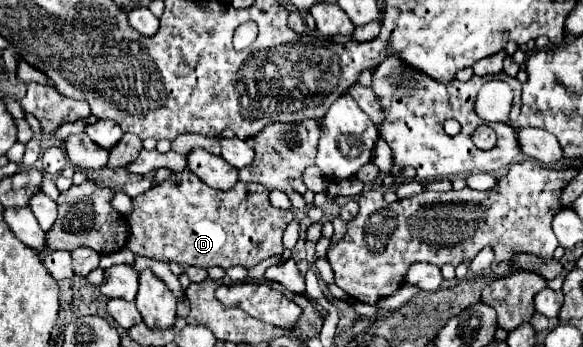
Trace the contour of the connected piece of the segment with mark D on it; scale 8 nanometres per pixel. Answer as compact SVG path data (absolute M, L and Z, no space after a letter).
M185 170L171 174L161 184L133 198L133 210L127 214L127 248L135 256L147 256L183 266L243 266L253 268L265 258L283 254L283 232L293 220L291 210L273 208L269 190L261 184L237 182L233 190L213 190L197 174Z

